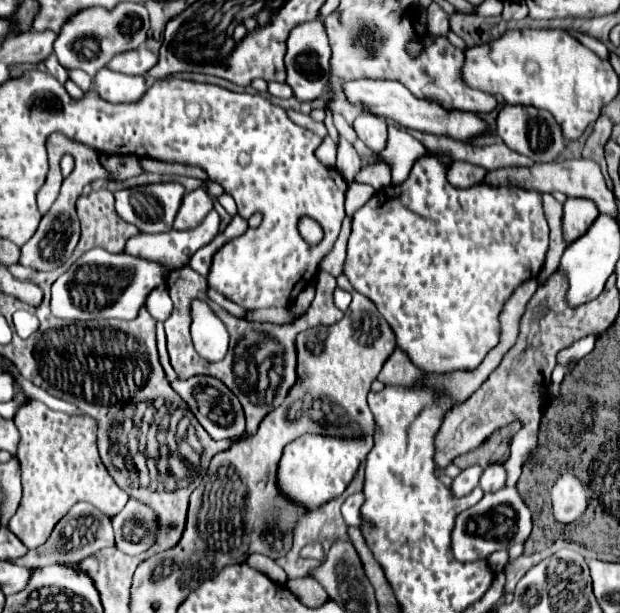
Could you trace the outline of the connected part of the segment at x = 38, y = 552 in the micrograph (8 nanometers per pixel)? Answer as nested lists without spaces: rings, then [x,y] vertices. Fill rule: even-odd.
[[[76,503],[52,529],[46,545],[42,545],[40,549],[32,549],[28,551],[28,555],[24,557],[28,567],[36,567],[36,565],[52,565],[52,563],[78,563],[86,557],[90,557],[94,553],[94,549],[104,549],[108,545],[114,545],[114,535],[112,535],[112,525],[110,519],[98,511],[96,507],[92,507],[90,503]]]

